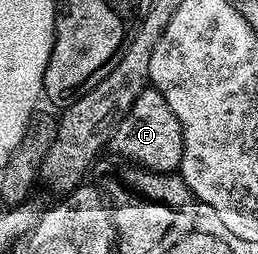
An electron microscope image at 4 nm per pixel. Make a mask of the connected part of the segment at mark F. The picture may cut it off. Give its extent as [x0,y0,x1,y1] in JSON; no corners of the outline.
[111,86,183,173]

